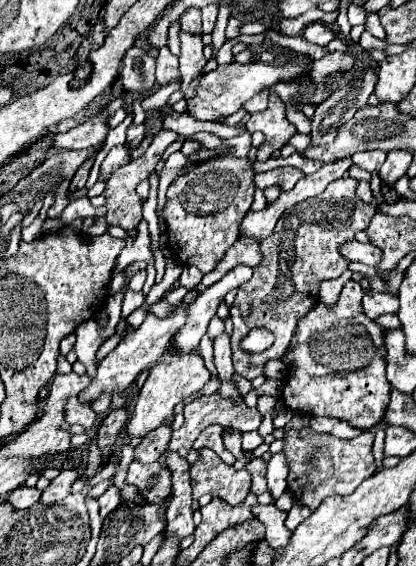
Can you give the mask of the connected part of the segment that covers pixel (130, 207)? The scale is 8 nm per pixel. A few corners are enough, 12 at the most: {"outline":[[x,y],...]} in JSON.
{"outline":[[160,129],[142,157],[116,169],[104,191],[108,225],[142,221],[140,181],[178,133]]}

